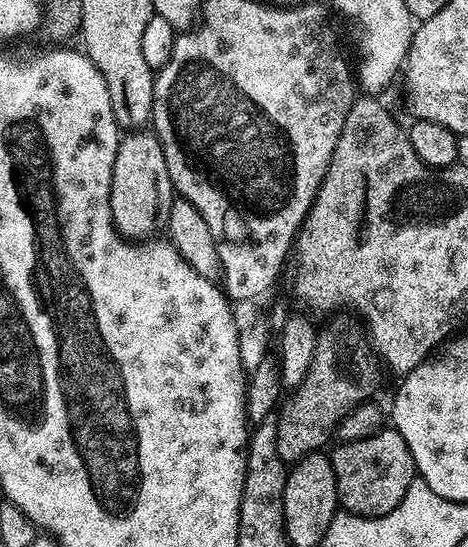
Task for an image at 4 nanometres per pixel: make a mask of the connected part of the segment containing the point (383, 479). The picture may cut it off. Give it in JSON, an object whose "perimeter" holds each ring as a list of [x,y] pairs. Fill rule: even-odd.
{"perimeter":[[[387,426],[368,438],[352,443],[344,442],[338,447],[340,448],[334,452],[331,451],[330,457],[333,462],[333,472],[336,474],[339,507],[343,511],[355,516],[383,516],[395,509],[404,498],[404,494],[408,494],[408,486],[412,486],[416,478],[414,459],[404,438],[393,427]]]}

